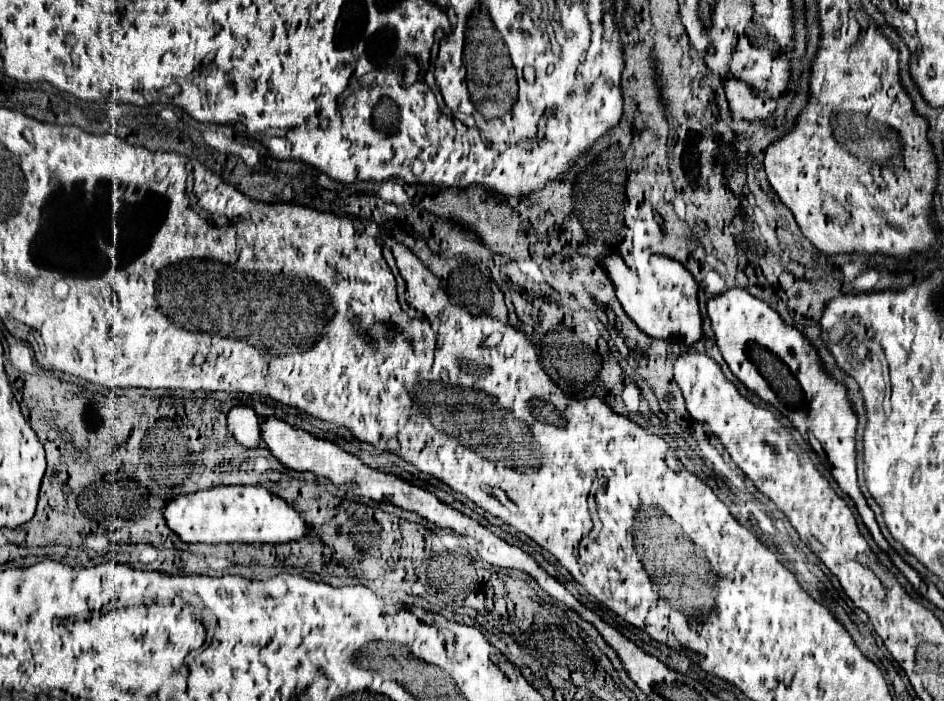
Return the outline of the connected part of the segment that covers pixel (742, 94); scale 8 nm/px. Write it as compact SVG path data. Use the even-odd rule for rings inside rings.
M728 76L728 80L722 78L722 86L730 102L730 110L734 114L752 122L770 120L776 104L768 104L768 100L762 100L762 96L756 96L752 86L740 82L740 78L734 80L732 76Z

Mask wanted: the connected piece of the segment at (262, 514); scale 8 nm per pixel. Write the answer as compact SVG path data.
M214 486L194 494L180 494L164 502L162 516L168 528L184 542L290 542L308 534L308 524L282 498L262 486Z

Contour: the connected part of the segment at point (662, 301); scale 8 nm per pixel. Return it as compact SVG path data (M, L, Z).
M610 250L598 260L598 266L606 272L614 284L616 298L620 300L624 312L638 324L642 332L650 338L674 340L680 338L686 346L694 346L702 336L702 318L698 310L698 284L692 274L676 260L652 254L646 262L640 262L636 268L626 266L620 250Z

